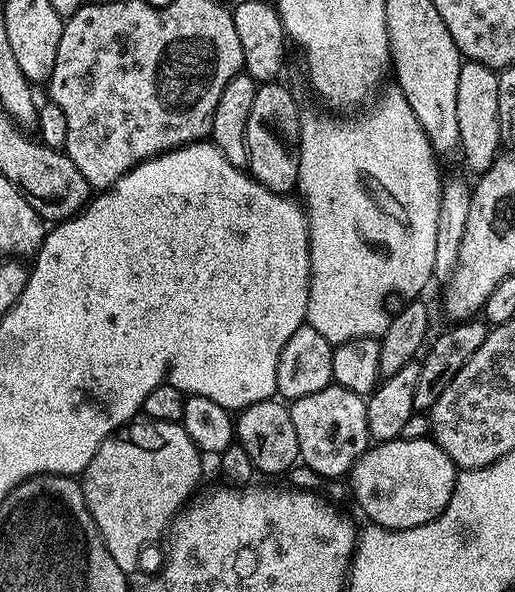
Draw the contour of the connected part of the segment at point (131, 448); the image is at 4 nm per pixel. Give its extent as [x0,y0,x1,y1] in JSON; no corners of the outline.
[82,418,202,574]

